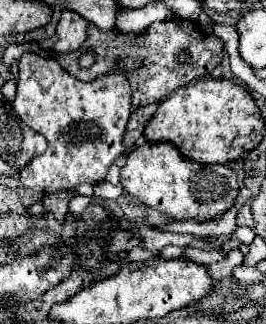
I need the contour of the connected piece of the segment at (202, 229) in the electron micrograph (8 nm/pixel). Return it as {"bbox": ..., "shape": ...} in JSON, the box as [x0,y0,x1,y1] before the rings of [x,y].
{"bbox":[160,202,242,236],"shape":[[[234,202],[230,210],[226,210],[222,216],[206,220],[206,222],[194,222],[194,220],[184,220],[184,222],[170,222],[162,224],[160,230],[176,232],[176,234],[192,234],[192,236],[230,236],[236,230],[236,214],[238,206],[242,202]]]}

